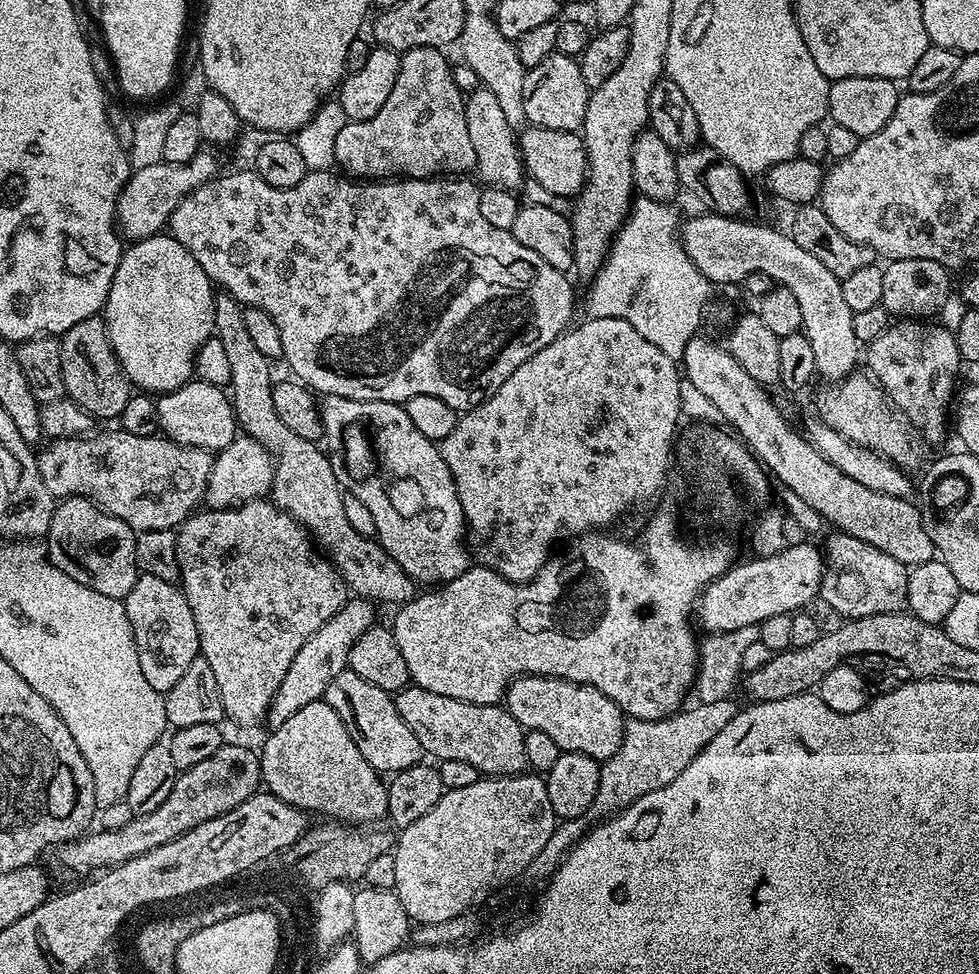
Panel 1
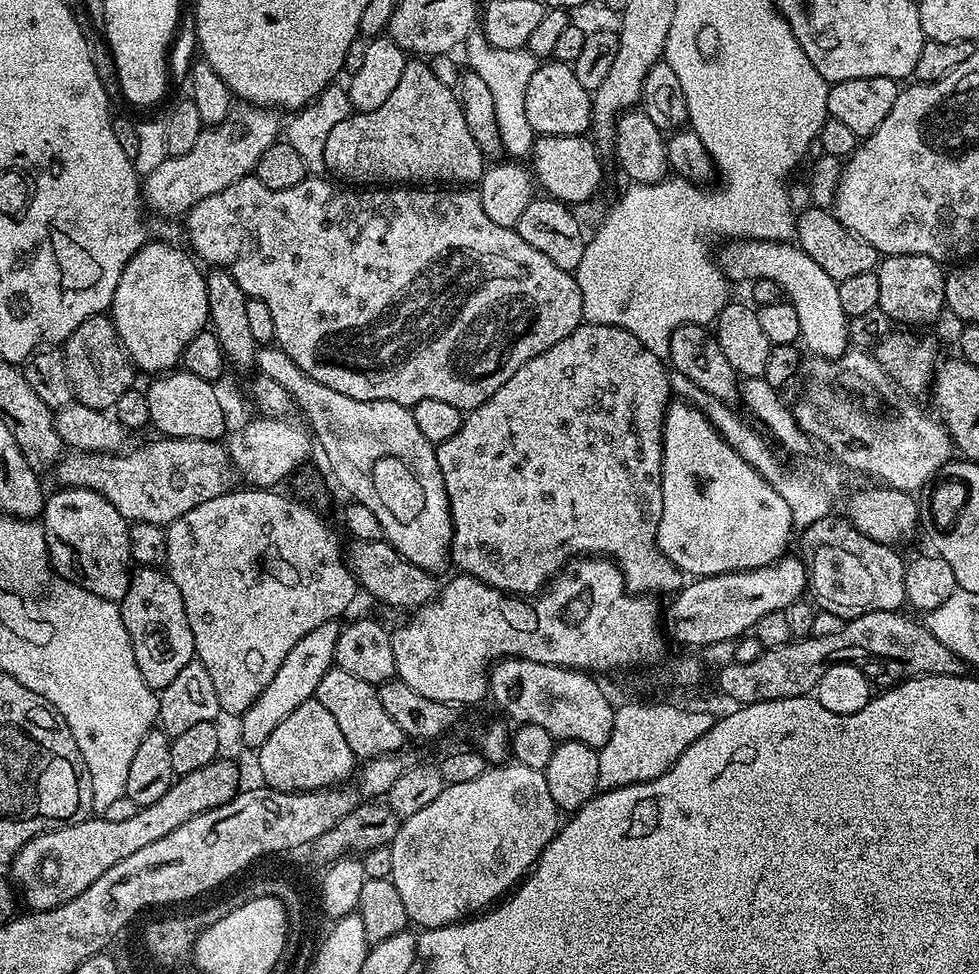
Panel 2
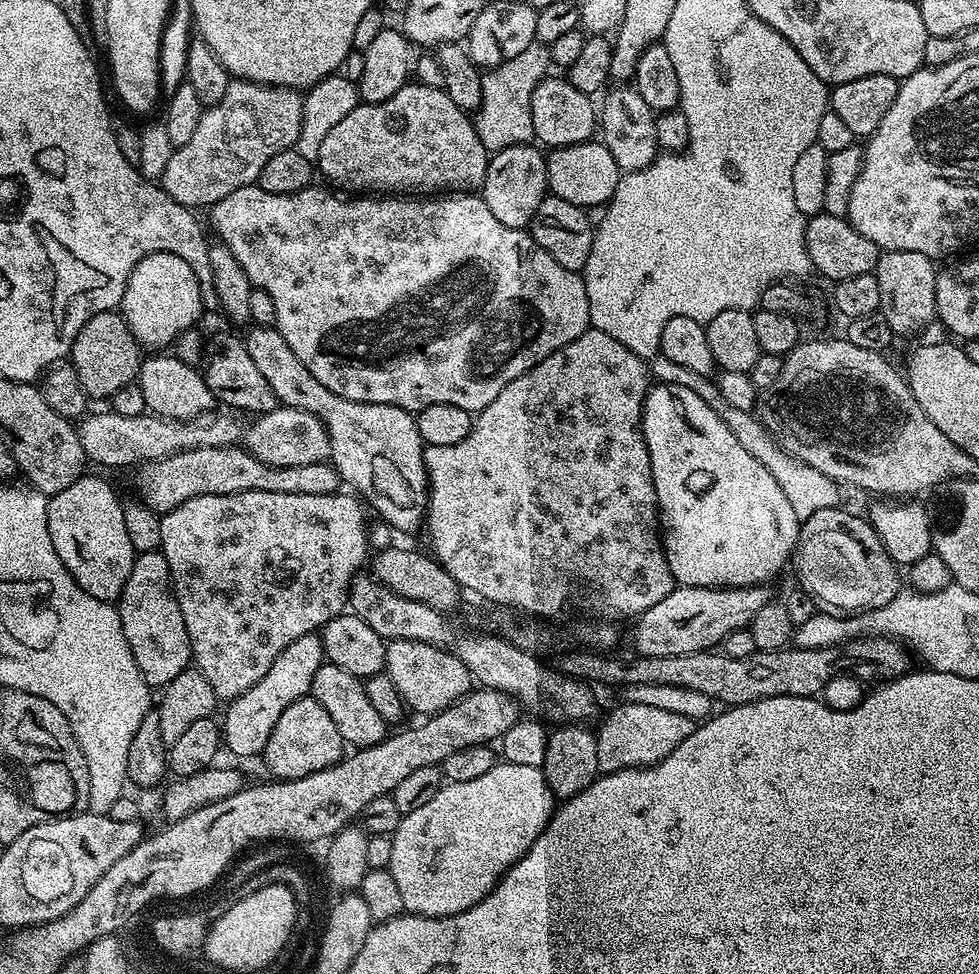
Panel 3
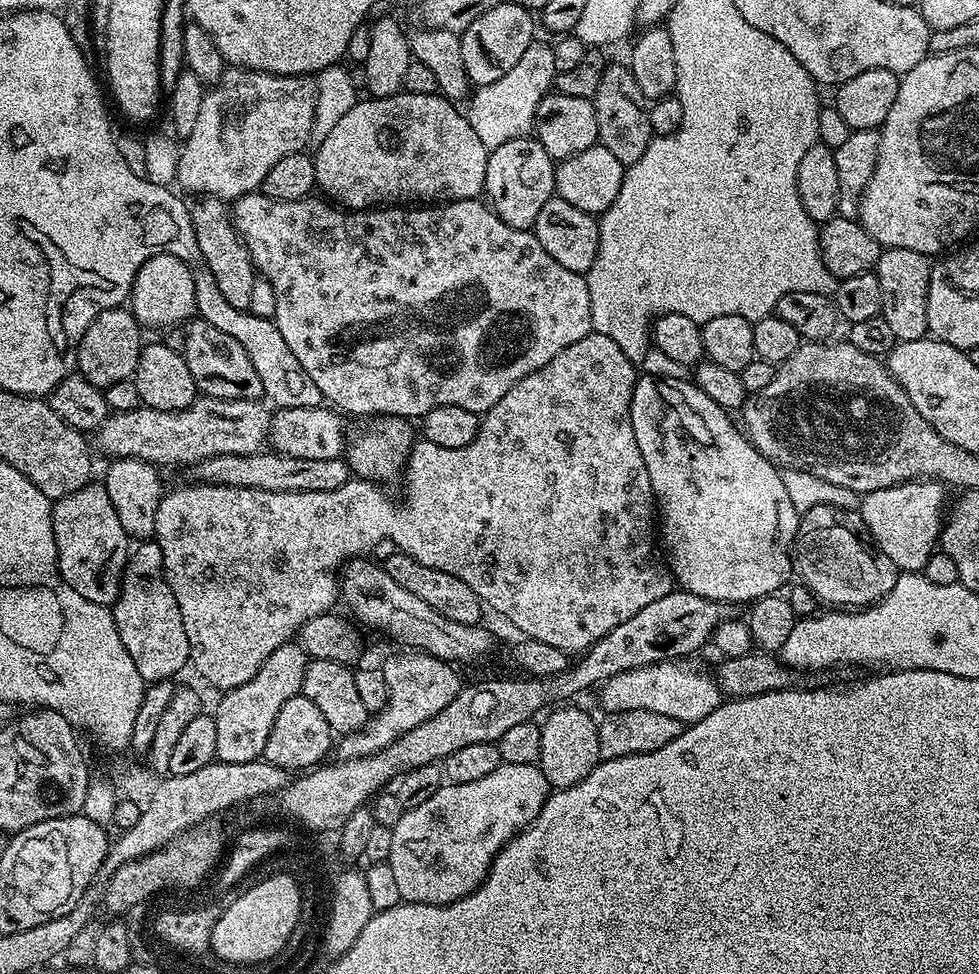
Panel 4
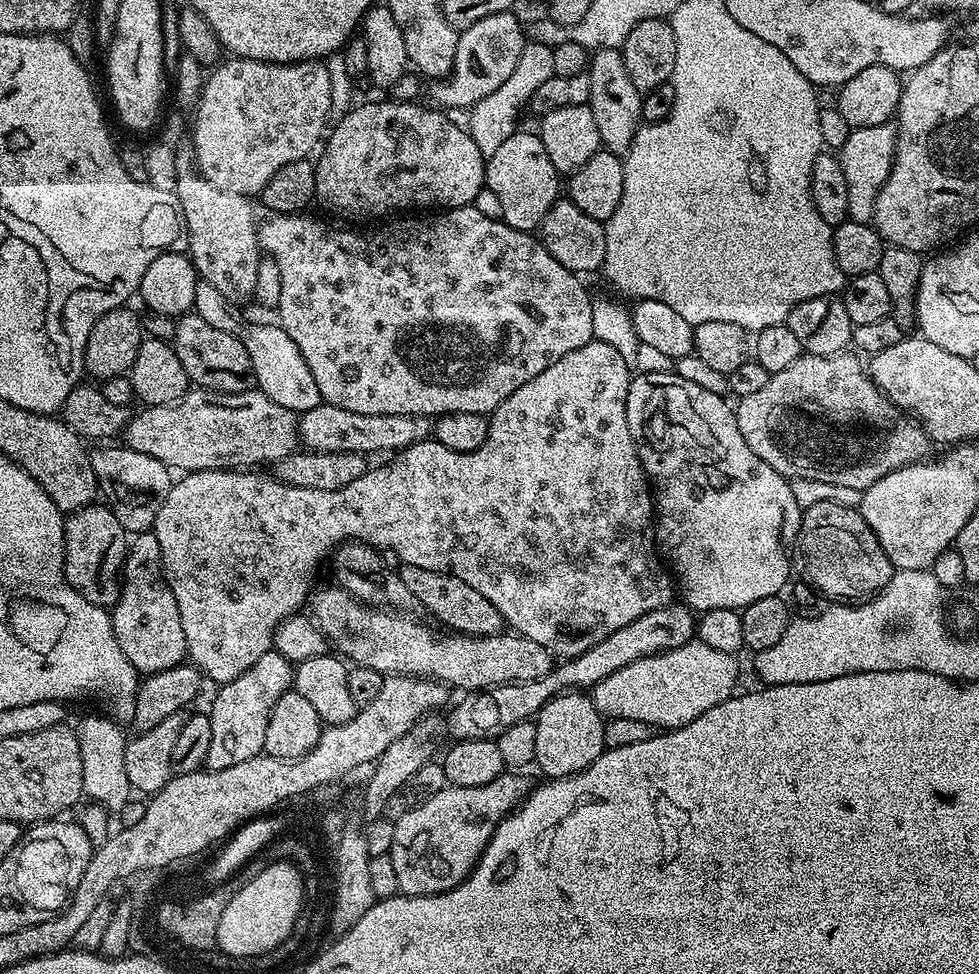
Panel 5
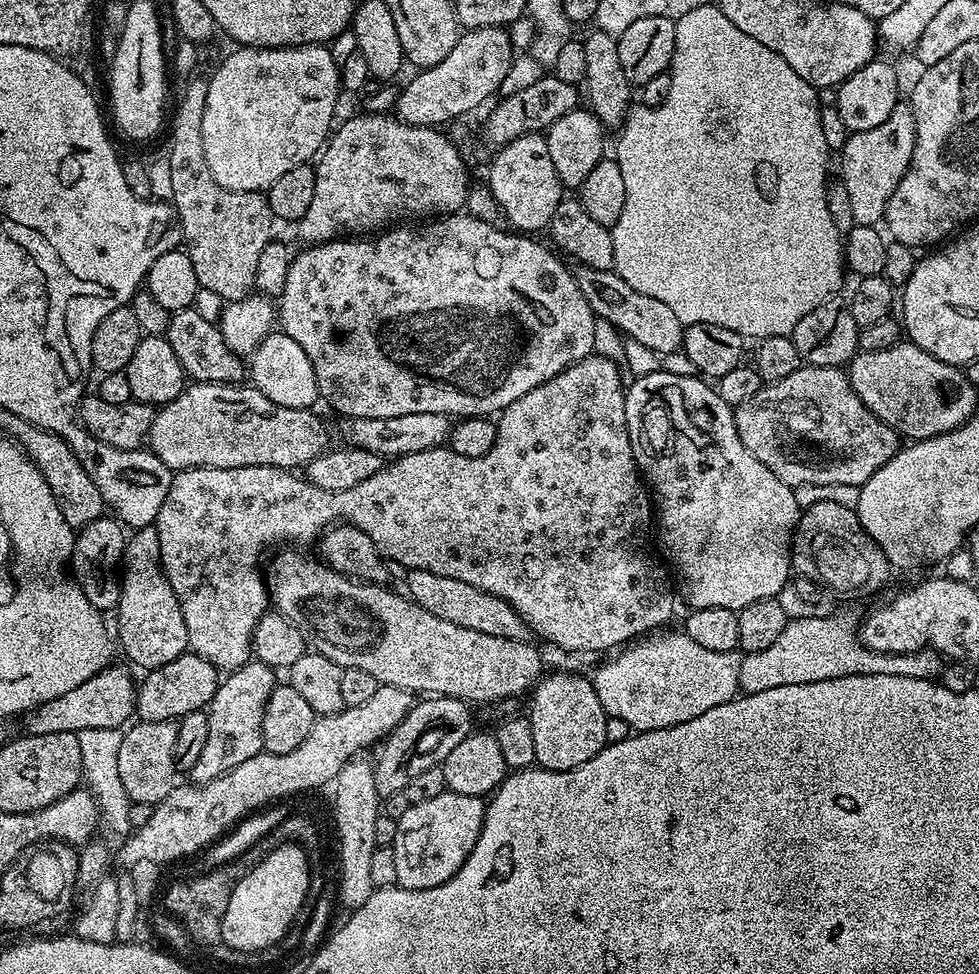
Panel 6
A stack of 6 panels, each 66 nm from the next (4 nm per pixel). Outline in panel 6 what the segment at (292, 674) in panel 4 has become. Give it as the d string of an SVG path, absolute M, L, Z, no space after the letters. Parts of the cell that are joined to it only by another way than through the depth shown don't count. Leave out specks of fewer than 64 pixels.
M253 658L221 679L214 698L206 709L210 731L206 738L206 746L202 750L202 758L198 758L198 762L194 762L190 769L191 779L195 783L210 782L234 770L234 766L242 766L246 758L254 758L254 754L264 751L262 718L266 702L278 683L276 676L277 673L272 667Z

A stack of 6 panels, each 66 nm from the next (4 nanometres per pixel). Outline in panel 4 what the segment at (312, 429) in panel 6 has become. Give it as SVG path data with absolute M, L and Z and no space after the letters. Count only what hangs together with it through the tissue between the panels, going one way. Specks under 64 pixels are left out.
M201 395L193 404L182 410L154 410L141 406L125 412L112 412L98 429L100 448L108 458L118 460L134 458L157 466L163 464L195 466L206 458L214 458L222 454L249 456L261 451L270 440L273 413L267 412L262 405L260 400L223 400Z

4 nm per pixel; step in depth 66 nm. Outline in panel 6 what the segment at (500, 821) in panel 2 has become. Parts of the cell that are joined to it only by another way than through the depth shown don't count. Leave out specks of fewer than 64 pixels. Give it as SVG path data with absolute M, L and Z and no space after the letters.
M445 791L438 798L411 804L396 822L396 833L391 847L394 850L398 878L396 884L406 890L430 890L430 886L442 886L466 862L478 842L478 834L484 821L485 801L479 796L454 794Z

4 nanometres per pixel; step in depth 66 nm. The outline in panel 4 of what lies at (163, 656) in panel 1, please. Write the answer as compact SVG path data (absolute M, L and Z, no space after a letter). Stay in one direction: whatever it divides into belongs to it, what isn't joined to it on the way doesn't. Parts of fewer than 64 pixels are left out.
M155 539L137 543L129 551L120 593L111 610L118 626L118 638L122 638L126 654L134 658L138 674L142 674L146 682L172 680L184 667L189 667L190 642L186 638L186 626L182 626L182 613L178 611L178 602L174 602L174 594L166 582L162 550Z

